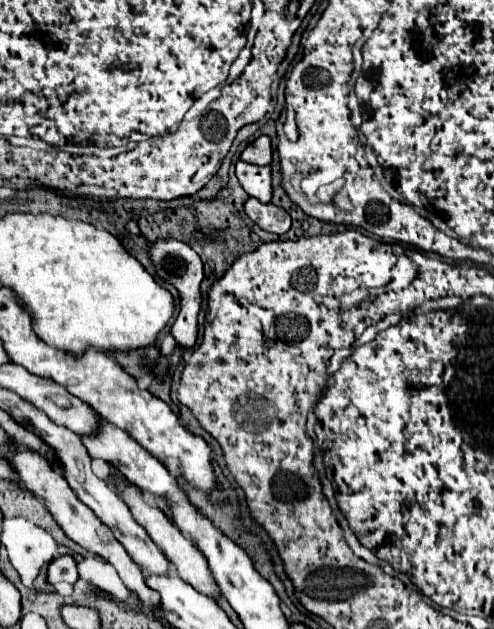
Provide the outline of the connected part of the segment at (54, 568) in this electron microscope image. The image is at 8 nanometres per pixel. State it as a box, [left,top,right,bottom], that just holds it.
[48,555,78,585]

